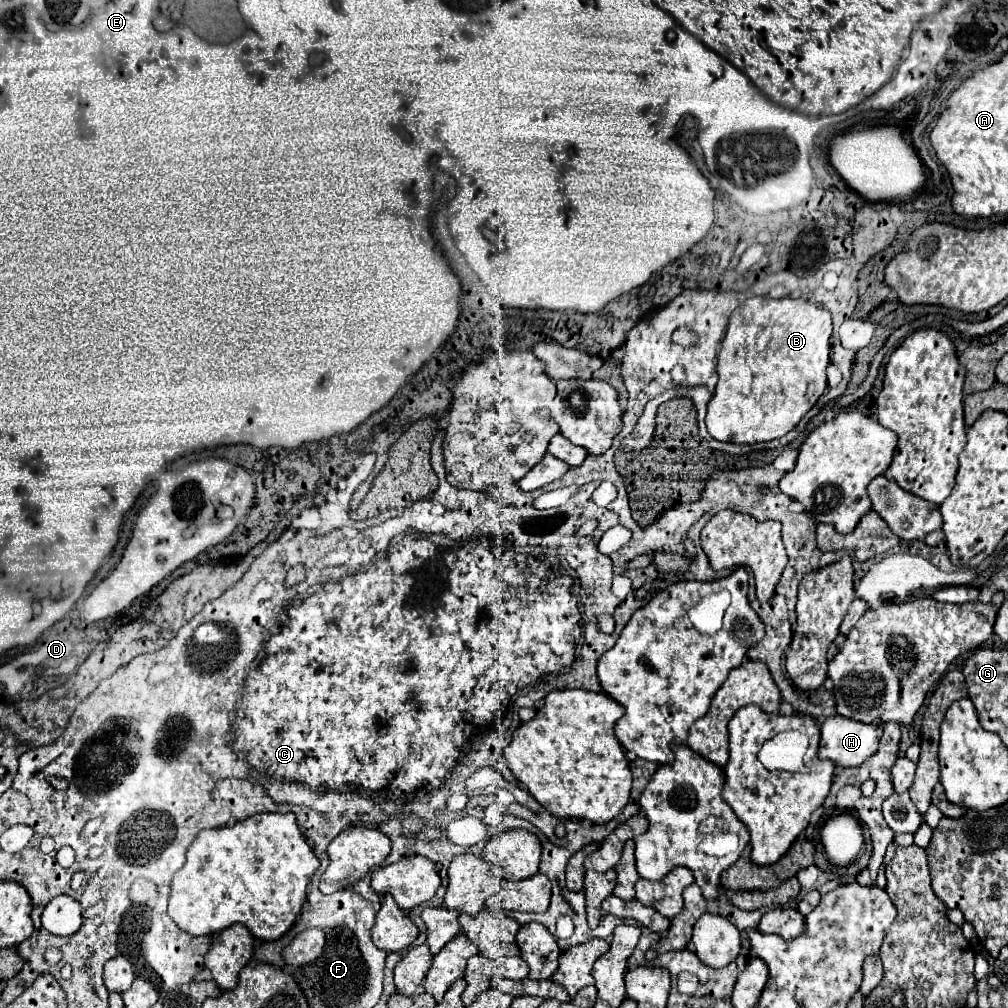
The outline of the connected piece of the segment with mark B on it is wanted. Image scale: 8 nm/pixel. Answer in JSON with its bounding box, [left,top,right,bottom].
[706,296,832,444]

